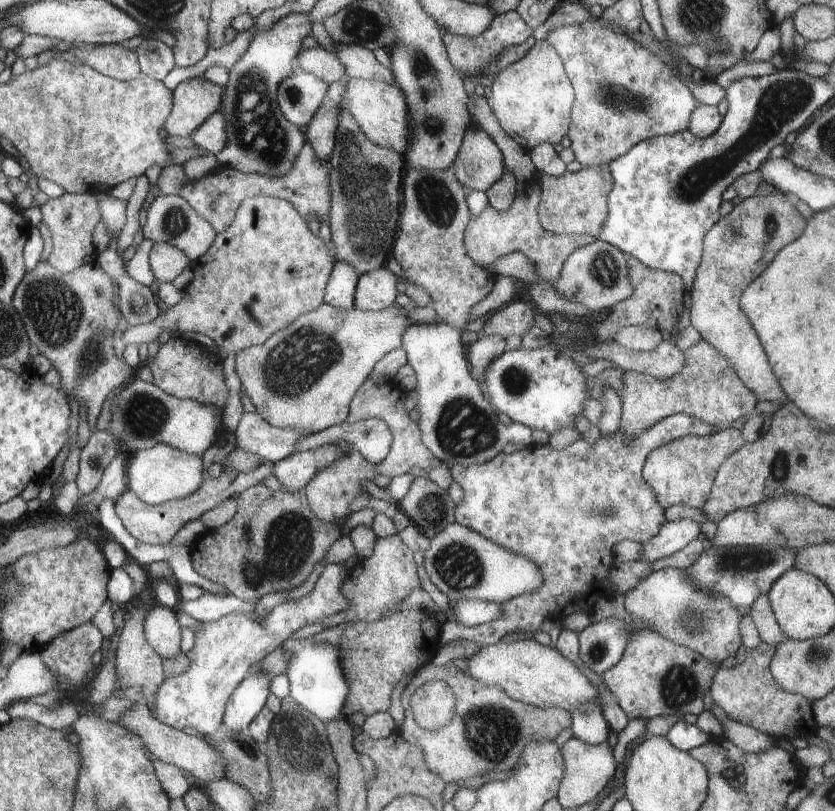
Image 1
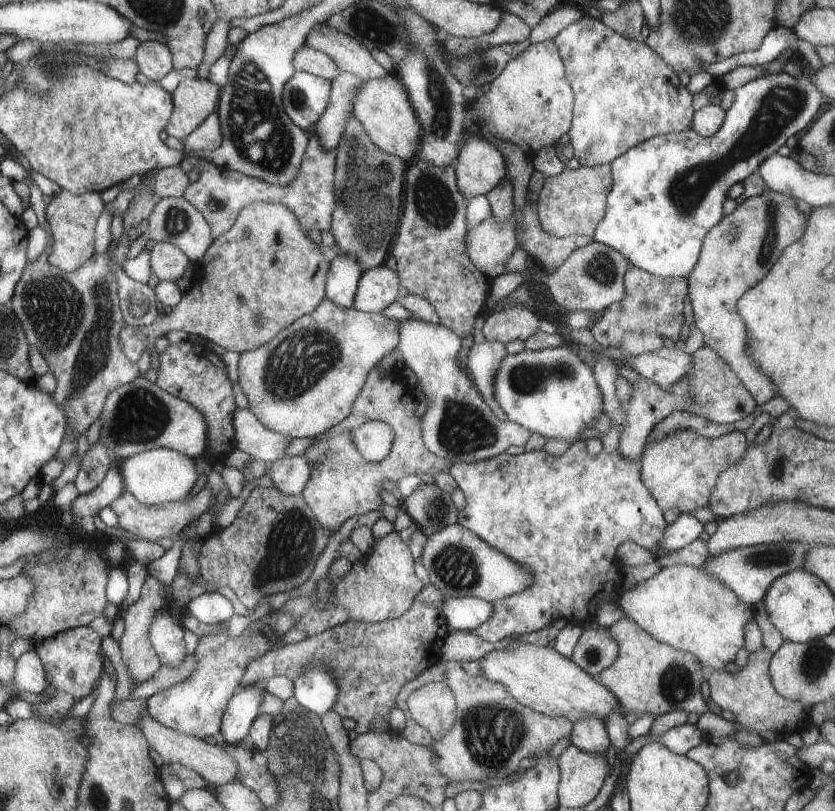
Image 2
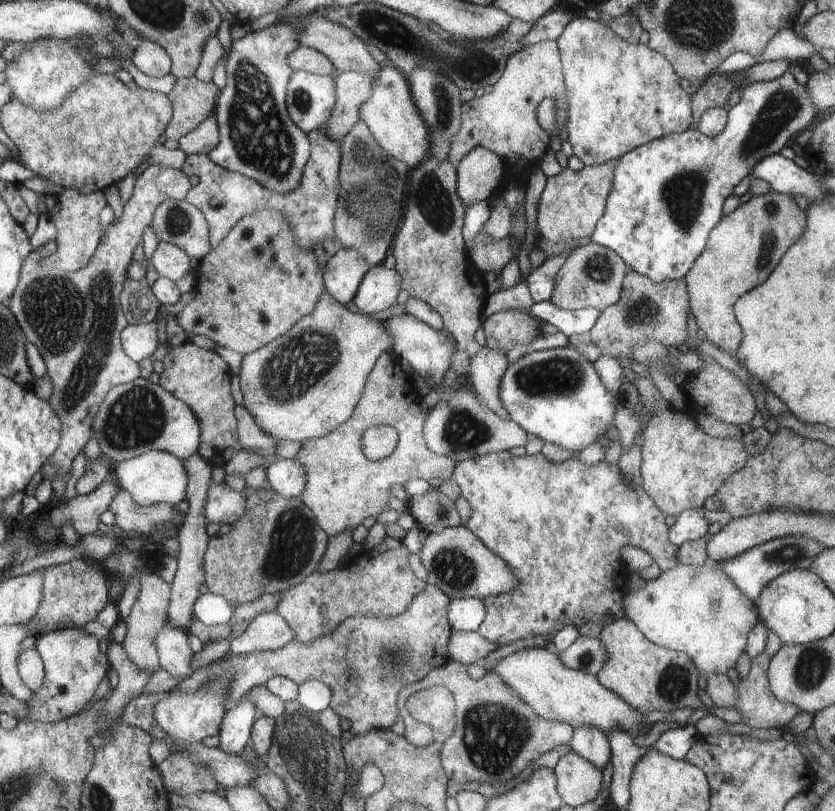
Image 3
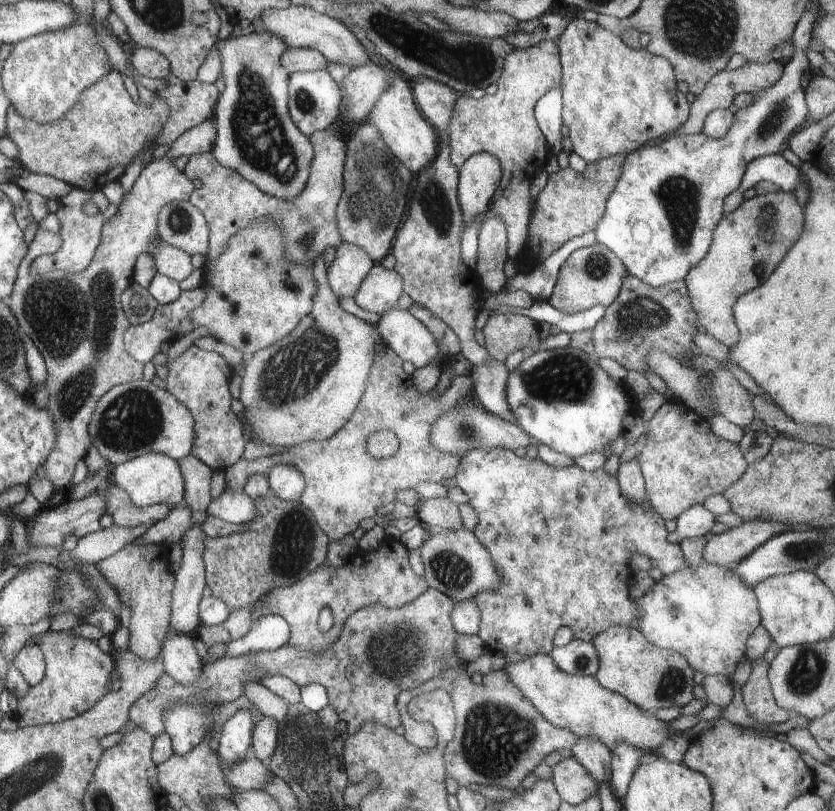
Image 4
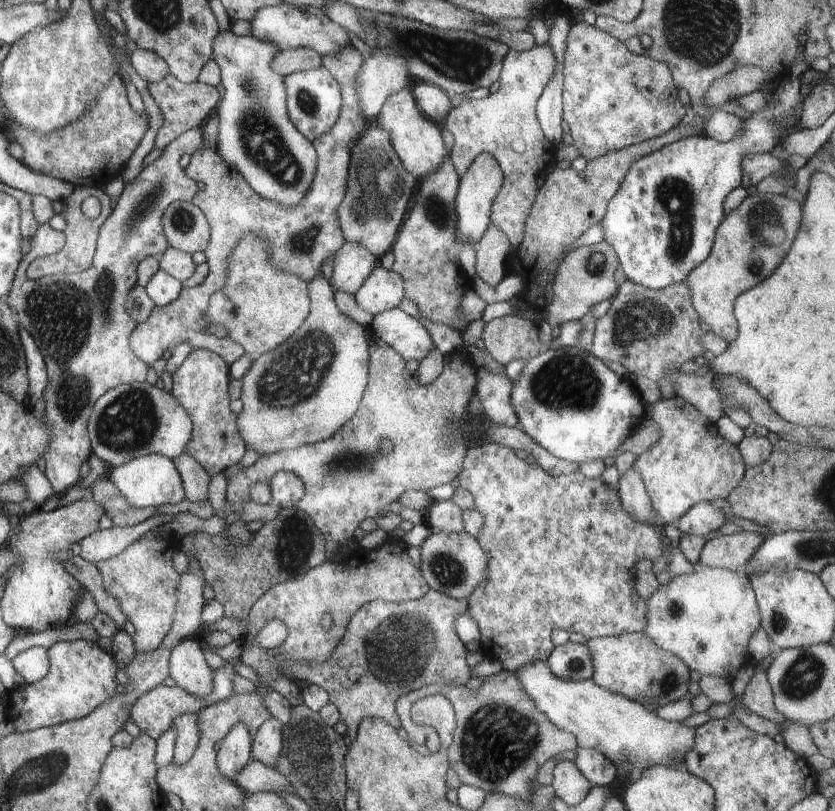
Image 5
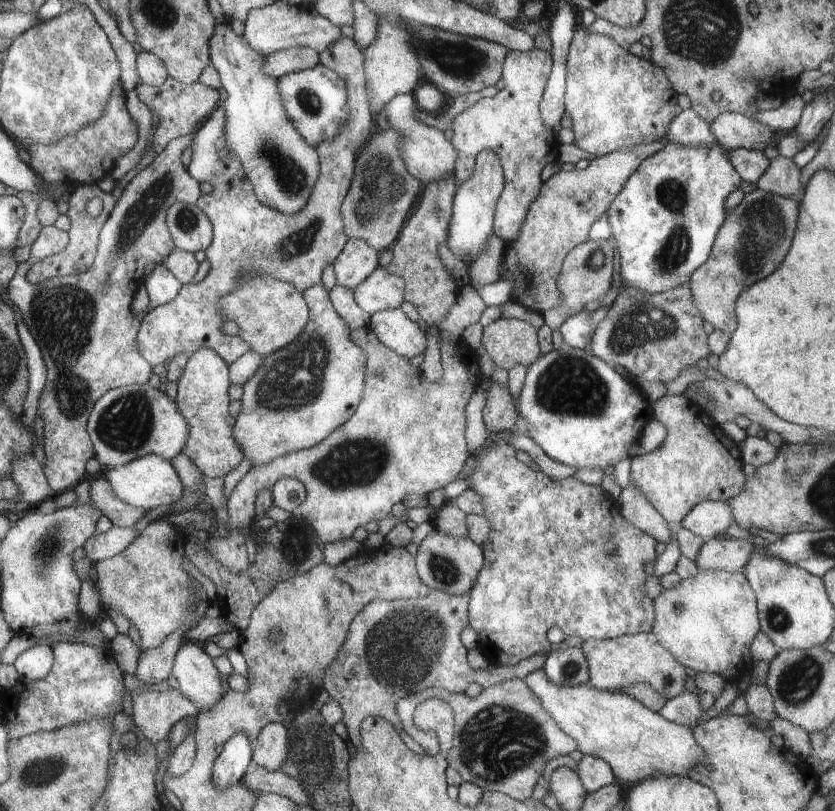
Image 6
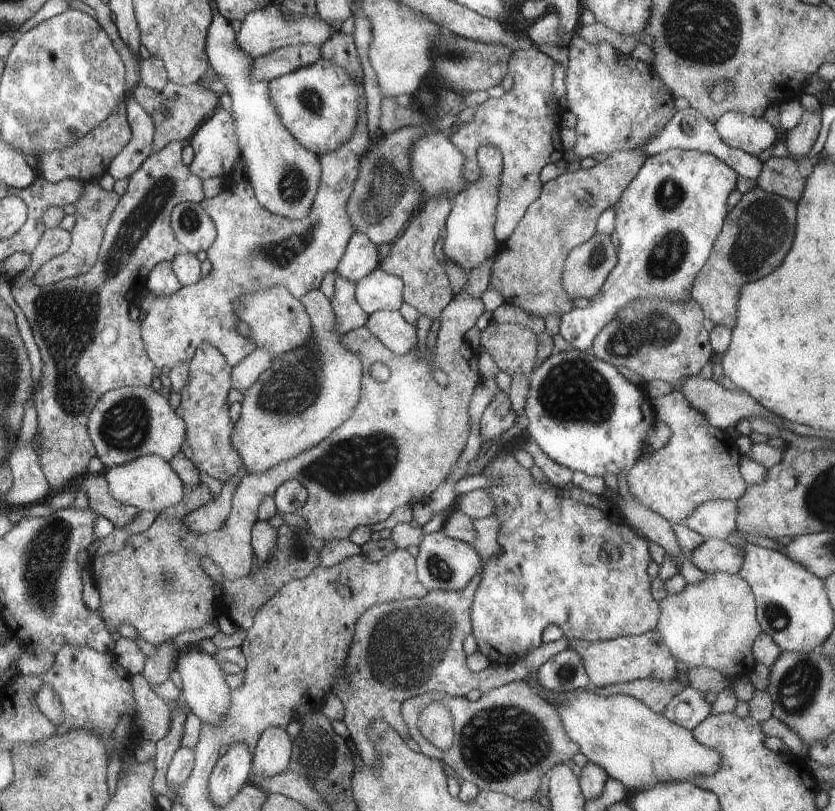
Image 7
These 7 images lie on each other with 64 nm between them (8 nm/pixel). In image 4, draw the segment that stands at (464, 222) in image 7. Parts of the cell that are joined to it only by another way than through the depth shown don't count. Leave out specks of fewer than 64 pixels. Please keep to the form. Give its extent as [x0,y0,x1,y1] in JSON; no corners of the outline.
[457,152,503,224]

